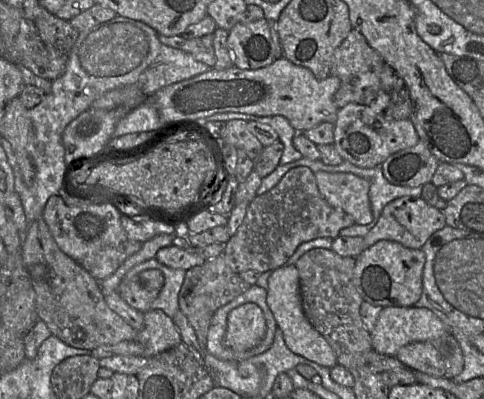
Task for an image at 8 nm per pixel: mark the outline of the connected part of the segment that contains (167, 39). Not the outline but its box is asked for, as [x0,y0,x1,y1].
[158,34,216,68]

